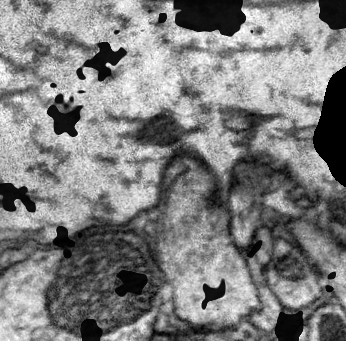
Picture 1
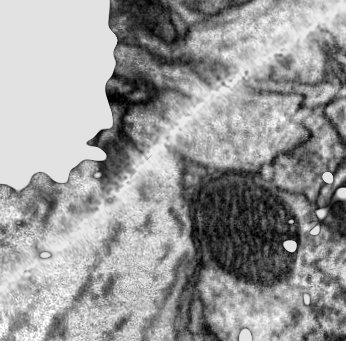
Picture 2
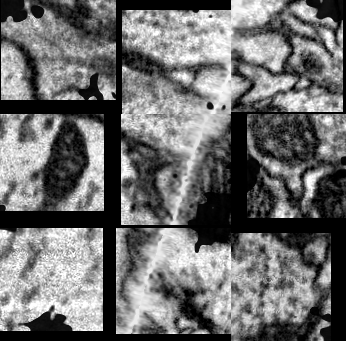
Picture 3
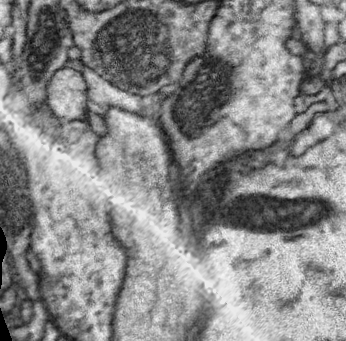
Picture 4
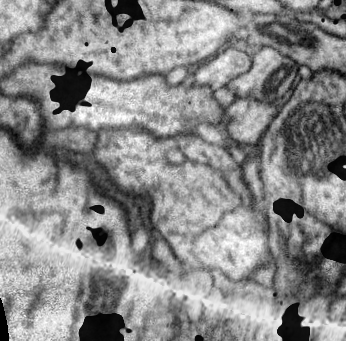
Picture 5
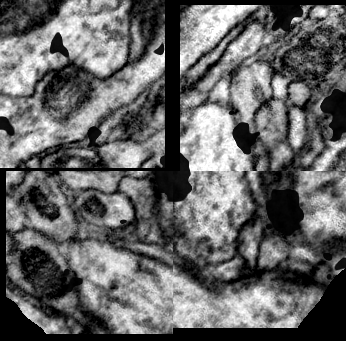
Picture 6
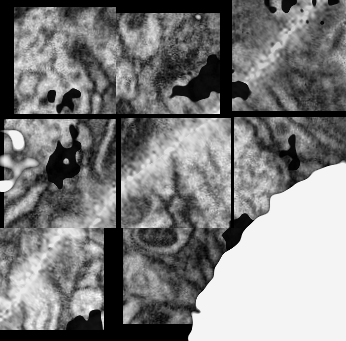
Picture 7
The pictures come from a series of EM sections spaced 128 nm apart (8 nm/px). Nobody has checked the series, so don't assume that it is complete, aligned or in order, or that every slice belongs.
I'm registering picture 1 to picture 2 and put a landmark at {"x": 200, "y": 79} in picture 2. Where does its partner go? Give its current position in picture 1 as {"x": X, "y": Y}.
{"x": 251, "y": 191}

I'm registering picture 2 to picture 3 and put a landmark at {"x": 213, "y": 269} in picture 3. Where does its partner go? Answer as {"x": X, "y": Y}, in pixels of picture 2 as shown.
{"x": 248, "y": 296}

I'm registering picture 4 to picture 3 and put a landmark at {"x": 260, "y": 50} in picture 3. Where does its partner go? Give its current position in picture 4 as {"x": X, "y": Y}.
{"x": 55, "y": 88}

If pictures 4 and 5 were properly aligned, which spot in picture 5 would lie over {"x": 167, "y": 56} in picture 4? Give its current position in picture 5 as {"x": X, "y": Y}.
{"x": 293, "y": 169}

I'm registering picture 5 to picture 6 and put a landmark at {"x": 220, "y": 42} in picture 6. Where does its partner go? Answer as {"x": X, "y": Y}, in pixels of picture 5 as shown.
{"x": 265, "y": 278}

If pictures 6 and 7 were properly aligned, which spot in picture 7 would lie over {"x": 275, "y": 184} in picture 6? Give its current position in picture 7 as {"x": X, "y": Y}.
{"x": 277, "y": 123}

